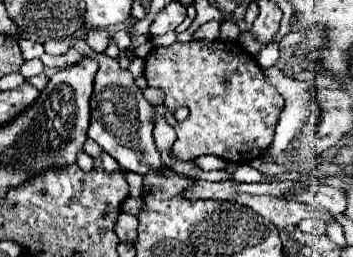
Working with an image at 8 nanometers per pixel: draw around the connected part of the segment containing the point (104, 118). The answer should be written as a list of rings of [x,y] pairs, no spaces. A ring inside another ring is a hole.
[[[71,37],[73,47],[65,55],[43,55],[41,61],[47,67],[65,69],[75,64],[81,57],[93,57],[99,63],[99,71],[95,75],[93,97],[91,97],[91,123],[87,129],[87,137],[95,139],[105,153],[109,153],[121,169],[133,173],[147,173],[147,171],[161,171],[159,151],[155,147],[151,135],[151,105],[143,97],[141,89],[135,87],[133,75],[127,69],[121,69],[117,59],[111,59],[103,53],[95,53],[83,39]]]

